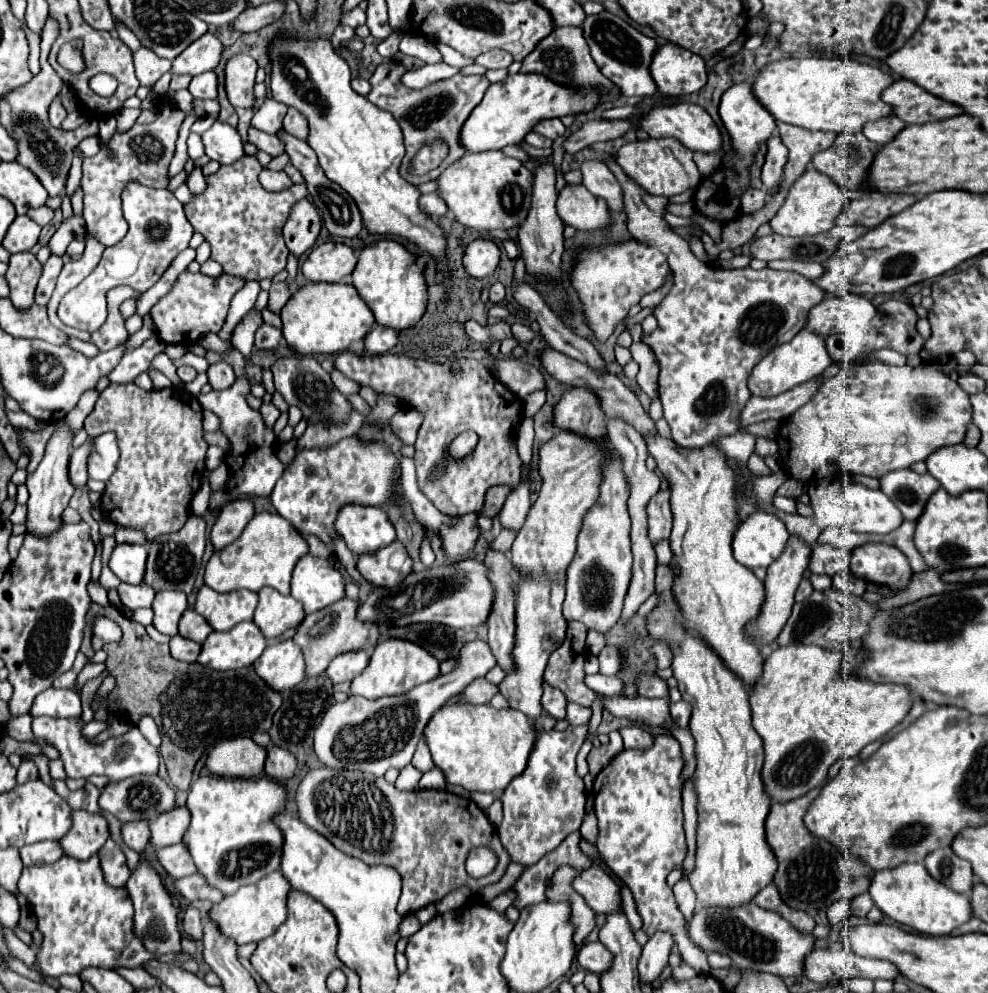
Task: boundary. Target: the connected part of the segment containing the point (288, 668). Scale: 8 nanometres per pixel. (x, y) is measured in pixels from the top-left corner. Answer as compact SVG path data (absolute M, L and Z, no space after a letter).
M292 640L268 646L262 656L252 664L256 674L274 690L284 692L302 682L304 676L304 656Z

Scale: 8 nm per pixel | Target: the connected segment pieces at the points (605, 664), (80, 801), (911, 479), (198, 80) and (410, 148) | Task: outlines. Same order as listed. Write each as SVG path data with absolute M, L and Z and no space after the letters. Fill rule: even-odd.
M608 644L600 650L598 654L600 658L600 672L606 674L606 676L618 676L620 670L622 670L622 658L624 658L624 652L620 646L614 646L614 644Z
M61 780L54 781L52 788L59 796L64 798L74 810L83 809L92 813L101 813L98 805L101 789L96 788L93 784L87 782L81 790L73 792L68 789L65 781Z
M894 470L880 478L880 490L894 500L894 504L900 508L906 520L916 522L928 498L940 488L938 480L934 480L930 474L916 474L912 470Z
M204 72L200 76L194 76L190 82L190 94L198 100L206 100L206 98L216 98L216 74L214 72Z
M382 62L376 72L372 74L372 78L368 80L372 84L372 90L368 94L368 100L372 104L376 104L380 110L390 112L392 116L396 116L396 120L400 122L400 128L404 132L404 146L406 146L406 154L402 158L400 166L400 175L412 184L420 184L420 182L428 182L428 180L436 180L436 176L440 172L444 172L444 168L452 162L456 162L460 156L466 154L466 148L460 144L460 130L466 122L466 118L470 116L470 112L474 110L474 106L482 100L486 88L490 86L486 76L462 76L456 74L444 82L436 82L424 90L410 90L406 86L402 86L400 76L406 72L406 68L398 62ZM432 136L444 136L444 140L448 140L450 152L448 156L442 160L442 164L438 166L438 170L432 170L424 176L409 175L408 160L414 156L416 148L420 148L420 144L424 144L424 140L432 140Z

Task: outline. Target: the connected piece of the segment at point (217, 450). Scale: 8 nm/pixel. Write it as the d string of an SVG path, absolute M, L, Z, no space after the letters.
M210 446L210 448L208 448L208 452L206 452L206 470L203 478L208 477L208 472L214 470L214 468L222 462L224 454L226 454L226 450L222 450L220 446Z

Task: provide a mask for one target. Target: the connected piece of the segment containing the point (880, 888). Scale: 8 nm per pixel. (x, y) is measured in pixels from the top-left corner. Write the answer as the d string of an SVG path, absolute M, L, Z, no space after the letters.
M902 864L888 872L876 872L870 884L870 896L874 904L898 924L904 924L920 934L948 936L954 928L968 922L972 914L970 894L956 894L942 882L934 880L924 864Z

